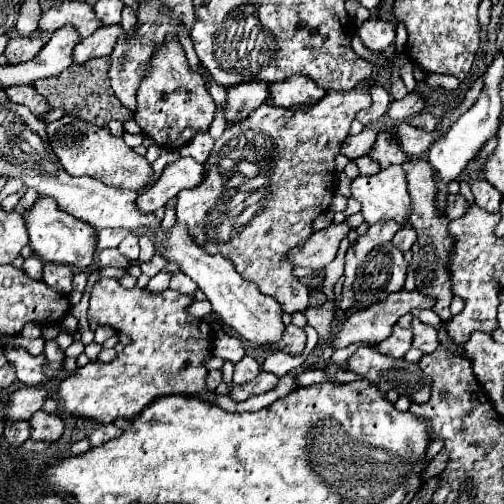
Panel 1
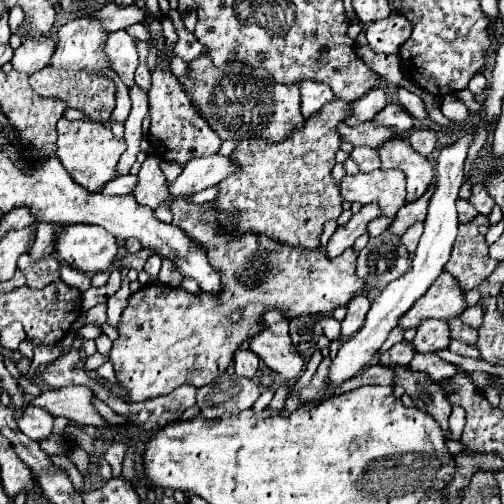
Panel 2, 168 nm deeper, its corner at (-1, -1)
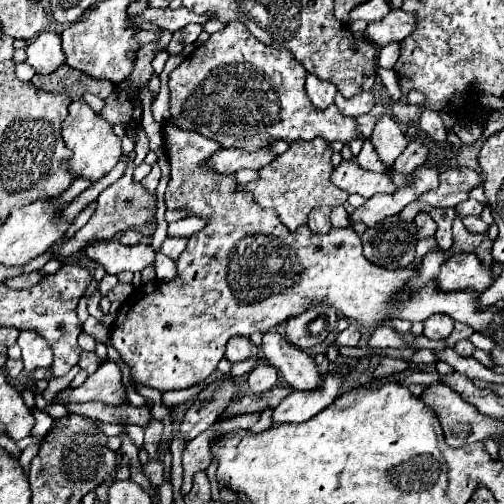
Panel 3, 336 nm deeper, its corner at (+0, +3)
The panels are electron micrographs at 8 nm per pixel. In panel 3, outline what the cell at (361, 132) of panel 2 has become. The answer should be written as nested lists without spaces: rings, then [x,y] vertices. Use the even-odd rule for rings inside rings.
[[[230,21],[228,27],[220,33],[212,33],[210,39],[196,47],[180,67],[176,67],[168,77],[170,87],[170,115],[172,123],[186,131],[198,131],[204,137],[218,141],[222,147],[238,147],[246,151],[256,151],[258,147],[266,147],[274,141],[310,141],[322,137],[326,141],[342,141],[350,143],[358,139],[354,135],[356,119],[342,115],[336,107],[328,107],[318,111],[312,107],[306,91],[306,69],[294,59],[288,49],[274,49],[258,41],[242,21]]]

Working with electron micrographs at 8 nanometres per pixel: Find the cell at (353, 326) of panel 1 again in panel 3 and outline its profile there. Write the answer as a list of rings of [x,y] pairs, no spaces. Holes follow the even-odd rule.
[[[456,253],[440,267],[438,283],[448,291],[462,291],[466,287],[484,293],[494,283],[492,265],[484,265],[474,253]]]

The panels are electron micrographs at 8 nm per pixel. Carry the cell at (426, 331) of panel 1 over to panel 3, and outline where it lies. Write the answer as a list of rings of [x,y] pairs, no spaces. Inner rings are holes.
[[[432,315],[424,321],[424,335],[428,339],[446,339],[454,329],[454,321],[448,315]]]

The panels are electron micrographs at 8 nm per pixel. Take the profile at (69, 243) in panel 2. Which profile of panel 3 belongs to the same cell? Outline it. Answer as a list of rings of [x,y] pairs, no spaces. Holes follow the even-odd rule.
[[[98,241],[96,245],[88,245],[84,253],[92,259],[96,259],[106,273],[118,275],[122,271],[140,273],[146,267],[154,267],[156,261],[156,249],[152,245],[134,245],[124,247],[118,241]]]

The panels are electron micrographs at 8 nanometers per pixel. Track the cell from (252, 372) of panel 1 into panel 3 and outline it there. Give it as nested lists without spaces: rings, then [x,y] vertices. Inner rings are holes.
[[[242,335],[232,337],[232,339],[228,341],[228,347],[226,347],[226,359],[228,359],[230,363],[244,361],[244,359],[256,355],[256,353],[258,353],[258,347],[250,341],[250,337],[242,337]]]

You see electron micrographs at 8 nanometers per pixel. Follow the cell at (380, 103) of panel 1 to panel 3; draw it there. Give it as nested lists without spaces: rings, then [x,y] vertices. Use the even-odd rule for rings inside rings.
[[[364,91],[360,95],[354,95],[350,99],[344,99],[340,93],[334,99],[334,105],[342,111],[342,115],[348,117],[360,117],[364,113],[368,113],[374,107],[374,95],[370,91]]]

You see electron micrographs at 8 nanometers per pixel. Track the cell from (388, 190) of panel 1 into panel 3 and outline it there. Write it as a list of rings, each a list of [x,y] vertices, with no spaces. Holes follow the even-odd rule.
[[[356,157],[342,161],[334,167],[330,177],[340,189],[348,193],[358,193],[364,199],[370,199],[376,193],[394,193],[396,185],[386,173],[372,173],[358,165]]]

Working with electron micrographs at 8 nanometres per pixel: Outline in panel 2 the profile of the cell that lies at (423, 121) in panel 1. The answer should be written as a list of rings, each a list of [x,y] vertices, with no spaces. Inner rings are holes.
[[[413,129],[413,131],[409,133],[407,141],[411,143],[411,147],[413,147],[417,153],[421,153],[423,157],[429,157],[429,155],[433,153],[433,149],[435,149],[437,137],[435,137],[435,133],[429,131],[429,129]]]

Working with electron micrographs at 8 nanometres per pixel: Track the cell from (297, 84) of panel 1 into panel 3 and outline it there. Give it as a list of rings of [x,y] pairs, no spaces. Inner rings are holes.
[[[308,75],[306,79],[306,93],[316,109],[326,109],[334,103],[334,97],[338,93],[336,85],[330,81],[322,81],[316,75]]]

